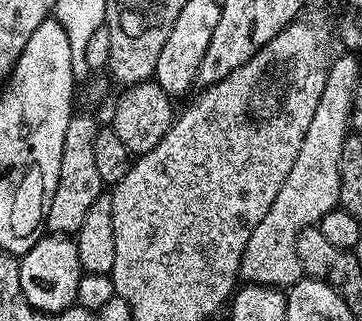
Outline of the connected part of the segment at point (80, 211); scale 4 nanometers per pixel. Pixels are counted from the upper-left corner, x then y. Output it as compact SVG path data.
M78 110L69 119L67 133L63 136L63 161L59 161L59 181L55 185L55 197L47 209L45 227L54 235L76 236L83 225L91 205L103 194L103 184L95 166L95 133L99 122L93 115Z

